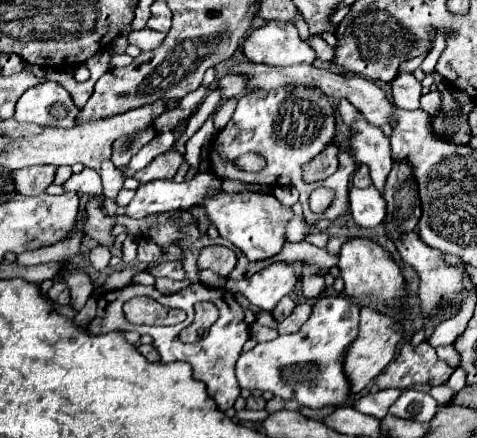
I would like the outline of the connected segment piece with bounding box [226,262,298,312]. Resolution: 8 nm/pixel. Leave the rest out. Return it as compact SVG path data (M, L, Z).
M272 262L260 272L244 280L228 280L226 288L232 292L244 292L252 306L260 310L272 310L284 296L294 292L298 284L296 268L290 262Z

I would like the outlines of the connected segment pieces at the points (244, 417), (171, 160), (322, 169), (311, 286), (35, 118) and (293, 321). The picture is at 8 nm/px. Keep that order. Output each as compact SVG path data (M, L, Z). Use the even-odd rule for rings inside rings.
M244 409L236 414L238 421L262 422L268 417L269 413L264 410L254 411Z
M170 150L170 152L156 156L144 170L136 172L134 178L142 184L150 180L158 180L158 178L174 178L182 162L184 162L184 156L178 150Z
M332 144L315 156L314 160L304 168L304 180L318 182L318 180L324 180L330 174L334 174L338 168L338 152L340 152L340 148L336 144ZM328 150L334 150L334 152L328 152Z
M304 266L302 268L302 278L300 278L300 286L302 286L302 294L306 298L318 298L324 290L324 280L318 274L316 266Z
M42 82L28 88L16 104L16 122L32 122L38 126L70 128L78 114L72 96L58 82Z
M309 303L298 304L293 312L278 324L277 331L279 335L297 332L310 317L311 310L312 306Z

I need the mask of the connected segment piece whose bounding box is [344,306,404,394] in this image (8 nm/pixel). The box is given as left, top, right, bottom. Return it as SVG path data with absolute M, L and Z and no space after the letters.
M370 306L362 308L360 314L360 334L358 338L352 342L352 346L346 352L346 374L350 376L352 382L352 392L360 392L362 388L366 388L394 358L396 354L396 344L402 340L404 336L404 328L398 320L394 320L388 314L380 314L376 310L372 310Z

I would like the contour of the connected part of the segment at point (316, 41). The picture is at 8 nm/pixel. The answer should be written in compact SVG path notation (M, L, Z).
M310 36L310 46L314 48L316 56L322 60L322 62L330 62L332 60L332 48L318 36Z

